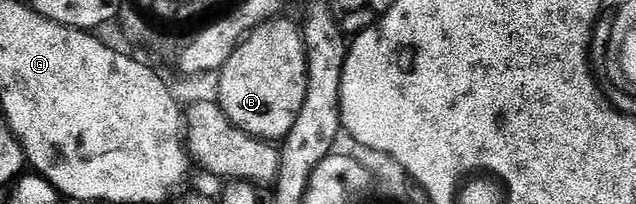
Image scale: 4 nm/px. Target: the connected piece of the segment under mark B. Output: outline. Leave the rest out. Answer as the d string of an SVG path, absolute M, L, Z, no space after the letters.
M287 16L271 18L252 30L242 42L236 46L233 56L218 71L219 107L229 116L229 120L237 128L260 140L282 140L287 137L289 128L293 128L293 120L301 112L301 104L305 104L305 88L307 87L307 53L303 43L303 31L298 21L290 22Z

